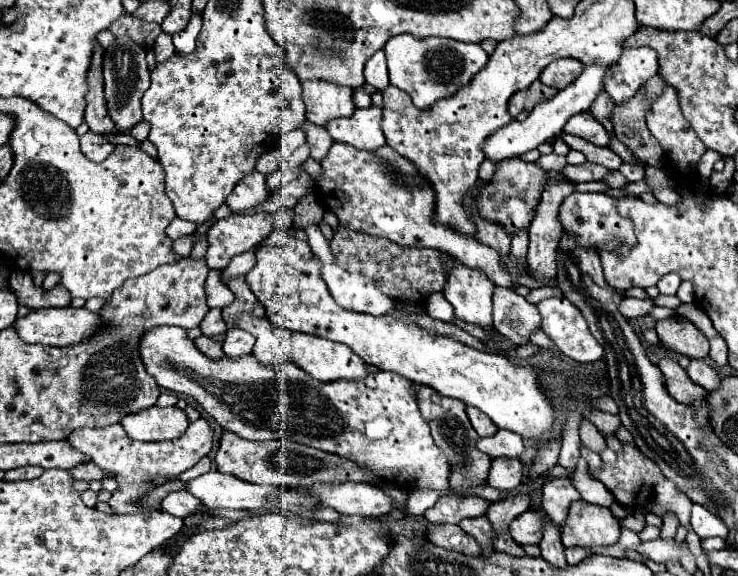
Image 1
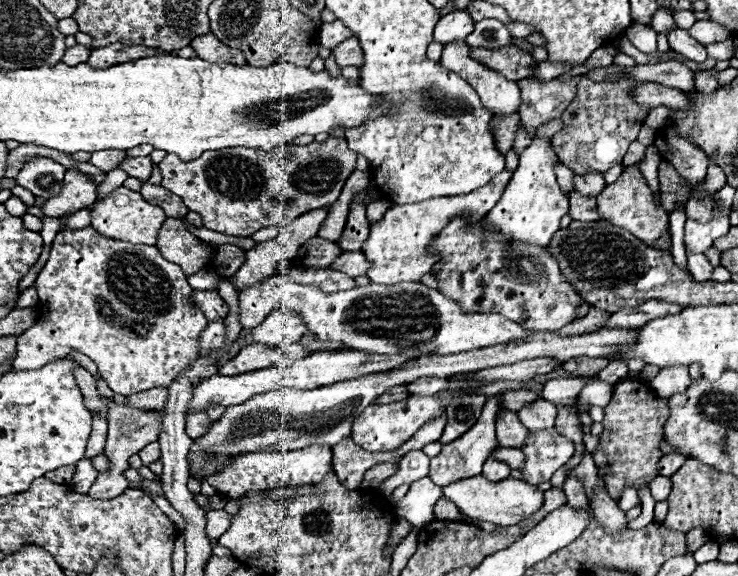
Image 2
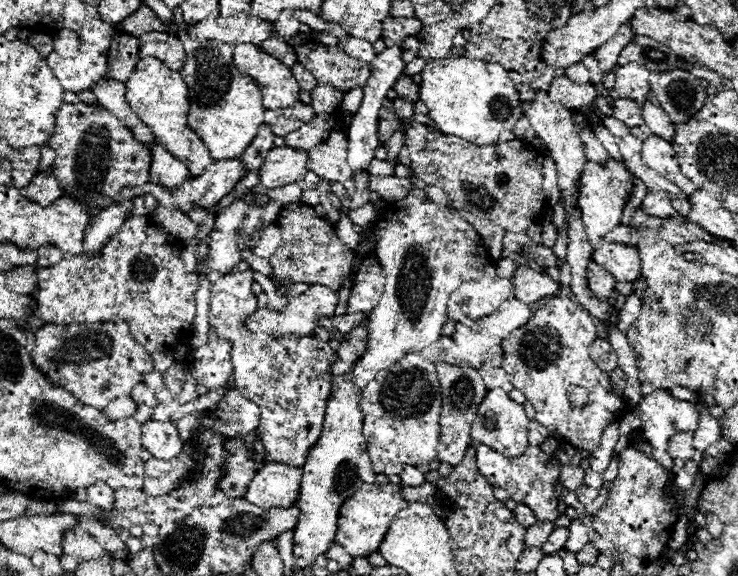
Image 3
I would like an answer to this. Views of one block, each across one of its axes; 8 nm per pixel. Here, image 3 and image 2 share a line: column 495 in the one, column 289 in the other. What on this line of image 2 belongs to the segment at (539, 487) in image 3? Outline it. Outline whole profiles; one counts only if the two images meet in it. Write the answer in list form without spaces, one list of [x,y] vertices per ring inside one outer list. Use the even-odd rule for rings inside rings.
[[[308,446],[304,450],[282,450],[282,452],[250,452],[232,458],[218,474],[204,476],[202,482],[214,486],[220,494],[230,494],[238,498],[248,490],[274,490],[282,486],[308,486],[318,482],[320,476],[332,470],[332,446]]]

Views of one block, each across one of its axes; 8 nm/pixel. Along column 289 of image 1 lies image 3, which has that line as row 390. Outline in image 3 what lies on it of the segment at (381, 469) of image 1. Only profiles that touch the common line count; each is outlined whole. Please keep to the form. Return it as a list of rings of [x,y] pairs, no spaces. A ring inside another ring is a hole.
[[[416,352],[406,354],[388,370],[380,370],[376,378],[360,392],[362,402],[362,430],[368,442],[368,454],[374,472],[386,476],[400,474],[406,464],[428,464],[436,458],[440,440],[440,382],[436,364]]]

